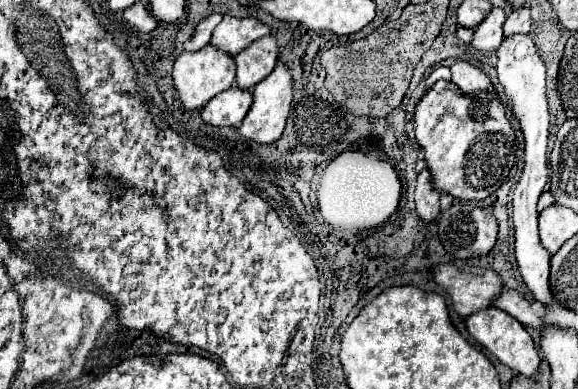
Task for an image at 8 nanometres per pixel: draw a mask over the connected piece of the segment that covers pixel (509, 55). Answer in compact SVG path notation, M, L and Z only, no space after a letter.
M513 35L503 37L501 45L497 47L497 77L505 87L513 103L513 111L521 123L521 131L525 135L525 169L521 181L513 193L513 225L515 225L515 255L519 263L519 271L523 275L525 285L531 289L533 297L541 303L551 303L553 295L549 289L549 251L541 245L537 235L537 199L543 193L543 187L549 181L547 169L547 127L549 127L549 113L547 113L547 97L545 97L545 65L537 53L535 43L529 35Z

